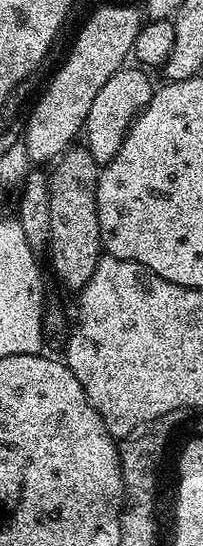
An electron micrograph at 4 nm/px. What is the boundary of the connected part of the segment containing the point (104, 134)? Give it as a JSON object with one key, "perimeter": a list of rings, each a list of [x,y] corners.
{"perimeter":[[[125,64],[120,67],[118,72],[114,72],[114,76],[110,76],[110,80],[106,80],[106,84],[102,84],[98,96],[94,96],[94,104],[90,104],[90,116],[86,116],[84,121],[82,142],[90,152],[90,156],[94,156],[97,164],[106,164],[110,160],[114,160],[118,148],[122,148],[122,140],[128,134],[130,127],[132,127],[133,118],[143,110],[146,104],[150,104],[154,93],[154,85],[152,86],[151,80],[148,79],[148,74],[149,71],[139,65]]]}

